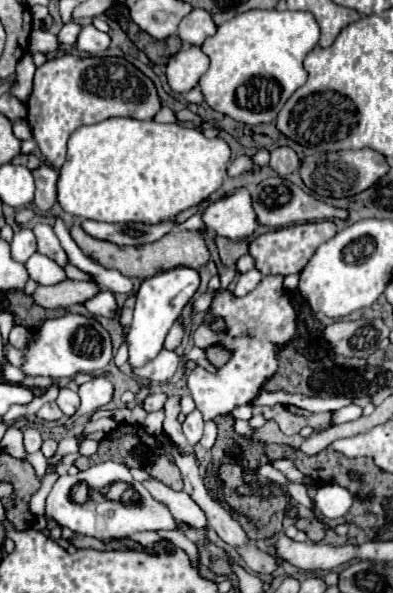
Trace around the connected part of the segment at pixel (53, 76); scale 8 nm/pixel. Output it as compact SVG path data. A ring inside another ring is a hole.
M64 54L36 68L32 92L28 98L28 124L40 152L54 170L66 160L66 142L70 134L84 126L112 116L130 116L152 120L160 110L160 98L150 78L124 58L94 58Z

